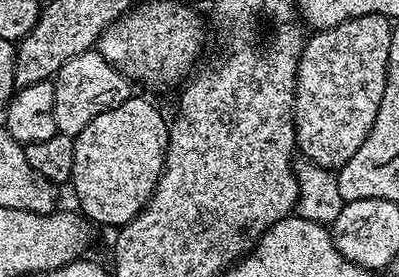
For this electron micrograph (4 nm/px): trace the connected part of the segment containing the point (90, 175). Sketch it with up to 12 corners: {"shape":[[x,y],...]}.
{"shape":[[131,97],[73,136],[69,182],[91,224],[146,208],[168,119]]}

